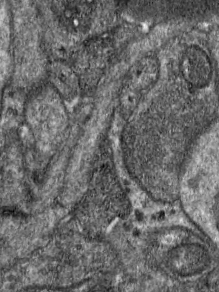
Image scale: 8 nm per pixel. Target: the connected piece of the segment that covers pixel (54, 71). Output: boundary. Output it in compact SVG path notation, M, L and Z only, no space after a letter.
M50 60L47 83L51 84L61 95L67 114L72 116L81 103L82 94L78 76L71 62Z

